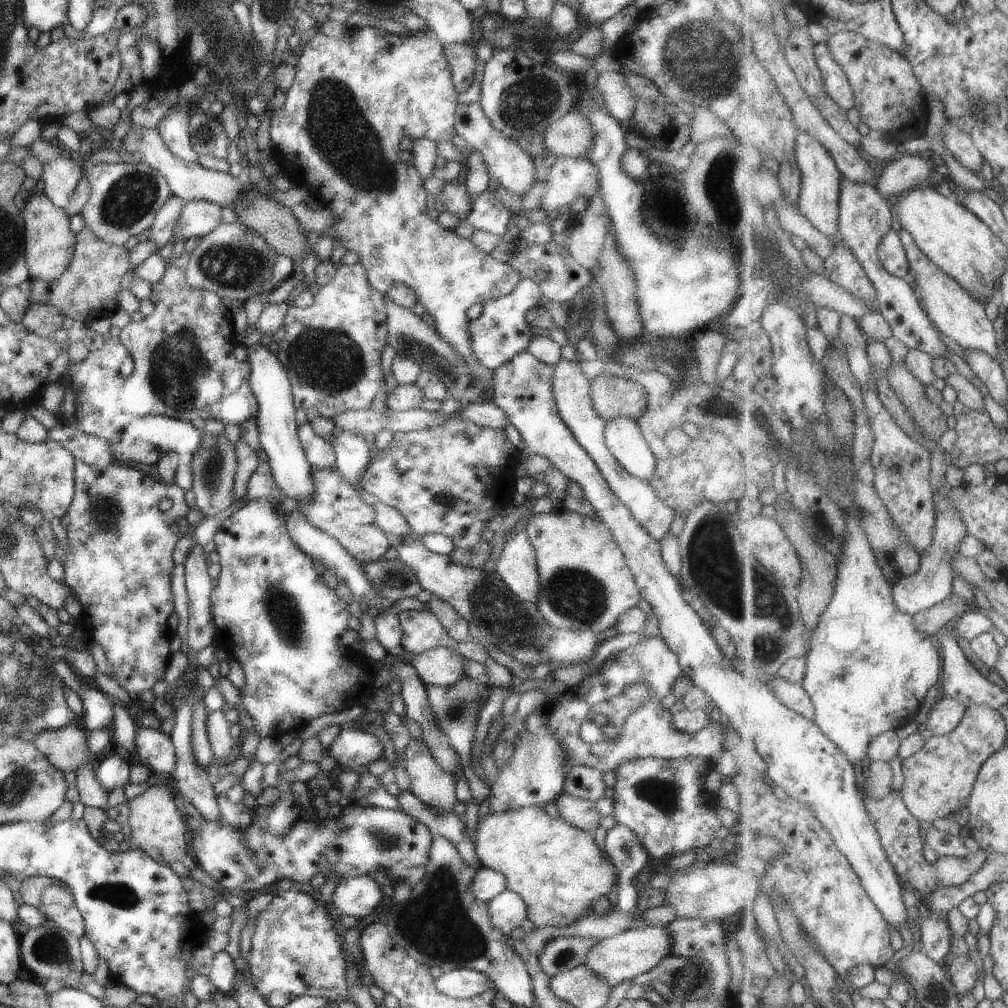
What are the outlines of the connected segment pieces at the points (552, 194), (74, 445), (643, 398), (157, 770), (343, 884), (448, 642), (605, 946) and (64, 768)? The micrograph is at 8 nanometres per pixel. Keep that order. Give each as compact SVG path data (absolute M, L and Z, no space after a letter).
M560 157L546 178L542 210L569 208L580 196L590 198L599 194L599 170L588 157Z
M61 422L47 430L48 439L59 442L67 448L75 460L96 468L104 468L114 462L113 450L107 440L91 433L80 432L76 425Z
M604 374L588 380L592 405L605 421L623 416L637 420L647 407L647 392L631 378Z
M138 726L135 730L135 750L142 757L142 762L150 766L153 775L158 777L170 777L175 769L176 755L175 748L170 735L161 729L153 730L143 726Z
M368 875L339 880L332 895L333 910L342 919L355 923L381 908L386 897L380 887Z
M428 609L405 610L398 613L401 645L405 653L414 655L427 650L446 647L456 649L456 642L442 623Z
M642 926L638 929L622 931L613 937L598 941L587 954L584 962L593 973L600 976L612 988L620 981L632 981L635 976L644 974L660 964L663 958L670 956L672 941L666 926Z
M72 722L61 729L42 729L34 739L34 746L38 748L38 754L47 758L47 762L53 764L57 769L65 773L75 773L89 762L89 746L87 735L79 723Z

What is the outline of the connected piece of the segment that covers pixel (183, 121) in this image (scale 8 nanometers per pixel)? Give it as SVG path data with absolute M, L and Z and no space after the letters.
M177 111L167 118L163 118L159 124L160 130L158 132L172 154L183 161L194 163L199 154L192 149L192 144L190 144L188 133L189 115L190 113Z

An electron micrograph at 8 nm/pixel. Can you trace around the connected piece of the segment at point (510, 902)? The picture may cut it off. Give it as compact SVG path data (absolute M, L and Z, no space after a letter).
M504 891L487 902L492 924L507 937L527 918L527 906L524 900L512 891Z

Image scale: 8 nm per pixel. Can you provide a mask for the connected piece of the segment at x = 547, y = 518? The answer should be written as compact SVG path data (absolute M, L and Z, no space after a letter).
M563 508L548 513L532 513L528 518L526 532L530 544L535 548L541 586L535 605L550 626L558 630L591 630L601 633L615 626L624 612L638 607L642 598L633 574L626 564L619 544L600 519Z

